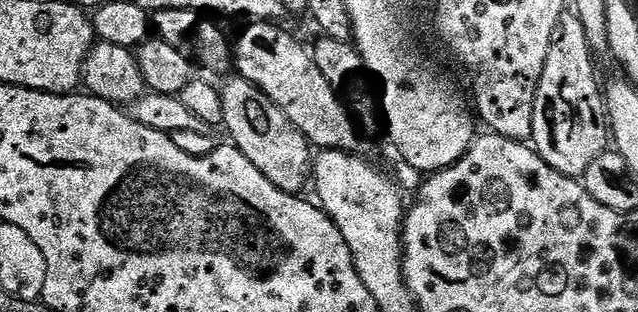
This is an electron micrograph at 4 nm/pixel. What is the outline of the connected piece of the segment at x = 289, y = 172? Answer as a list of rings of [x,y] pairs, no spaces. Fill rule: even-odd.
[[[239,77],[232,78],[223,84],[220,92],[224,110],[223,130],[228,131],[232,138],[229,139],[231,146],[238,148],[246,161],[252,162],[262,172],[262,177],[270,181],[270,185],[278,185],[278,189],[291,195],[300,195],[303,187],[310,183],[314,162],[312,144],[292,124],[290,117],[286,117],[286,113],[282,113],[282,109],[278,109],[262,89],[258,89],[258,85]]]

